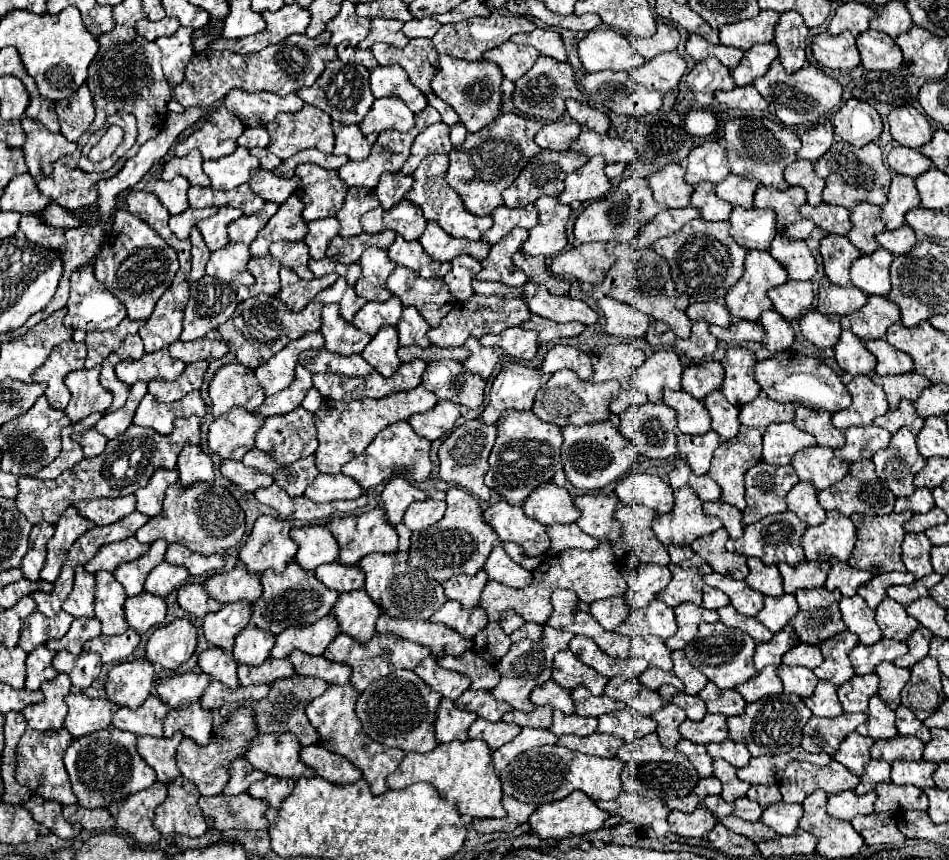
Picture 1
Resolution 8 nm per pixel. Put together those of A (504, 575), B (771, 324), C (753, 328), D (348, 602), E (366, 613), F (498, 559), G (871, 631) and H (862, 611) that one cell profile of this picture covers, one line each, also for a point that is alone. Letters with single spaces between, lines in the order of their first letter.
A F
B
C
D E
G H

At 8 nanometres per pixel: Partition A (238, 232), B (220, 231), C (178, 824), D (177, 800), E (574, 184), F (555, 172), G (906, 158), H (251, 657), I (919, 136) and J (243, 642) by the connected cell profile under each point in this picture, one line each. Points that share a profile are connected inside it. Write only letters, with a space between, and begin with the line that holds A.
A
B
C D
E
F
G
H J
I

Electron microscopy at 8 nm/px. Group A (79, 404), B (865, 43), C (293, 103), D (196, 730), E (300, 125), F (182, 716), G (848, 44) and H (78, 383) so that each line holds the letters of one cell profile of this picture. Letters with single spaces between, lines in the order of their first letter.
A H
B
C
D F
E
G

